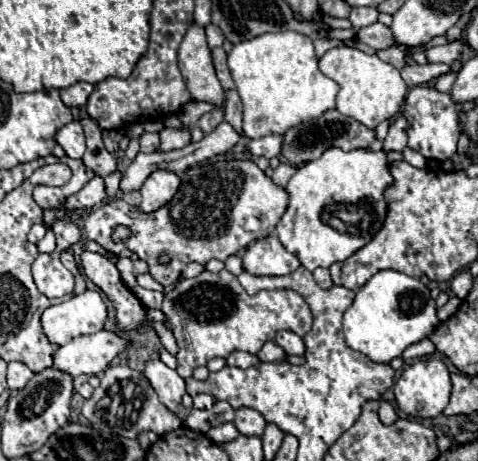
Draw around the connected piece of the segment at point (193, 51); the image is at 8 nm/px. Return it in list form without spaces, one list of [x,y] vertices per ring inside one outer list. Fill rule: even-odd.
[[[193,24],[187,30],[179,46],[179,68],[193,100],[205,100],[217,106],[223,102],[225,92],[215,76],[211,50],[205,38],[205,28]]]

